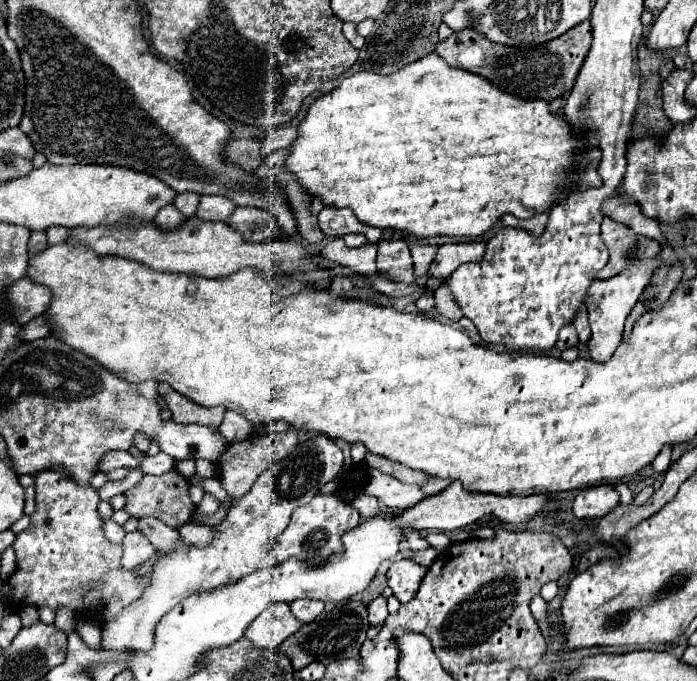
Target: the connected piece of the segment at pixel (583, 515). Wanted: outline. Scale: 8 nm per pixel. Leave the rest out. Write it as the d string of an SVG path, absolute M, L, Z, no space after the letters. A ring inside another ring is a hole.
M613 486L585 488L573 502L573 516L579 520L597 520L619 504L619 492Z

